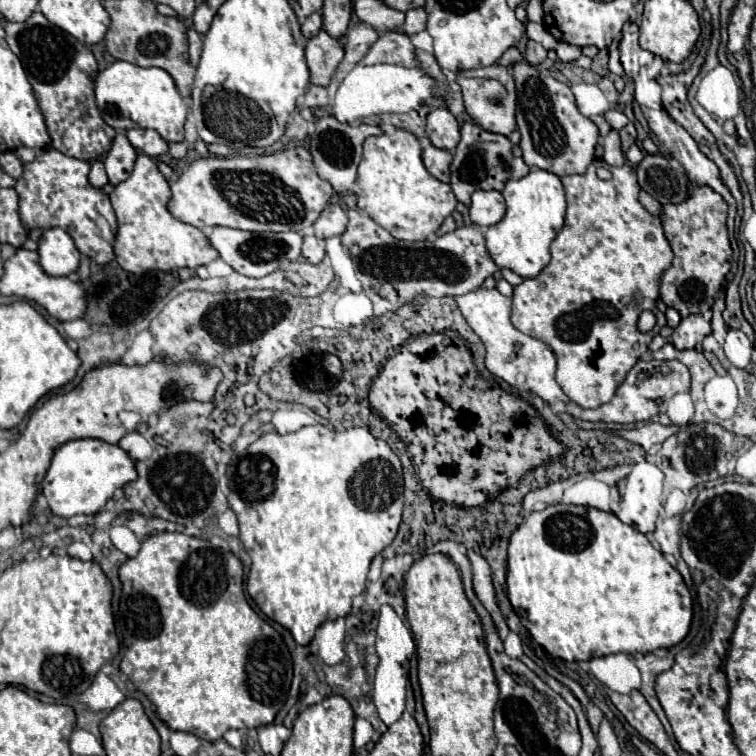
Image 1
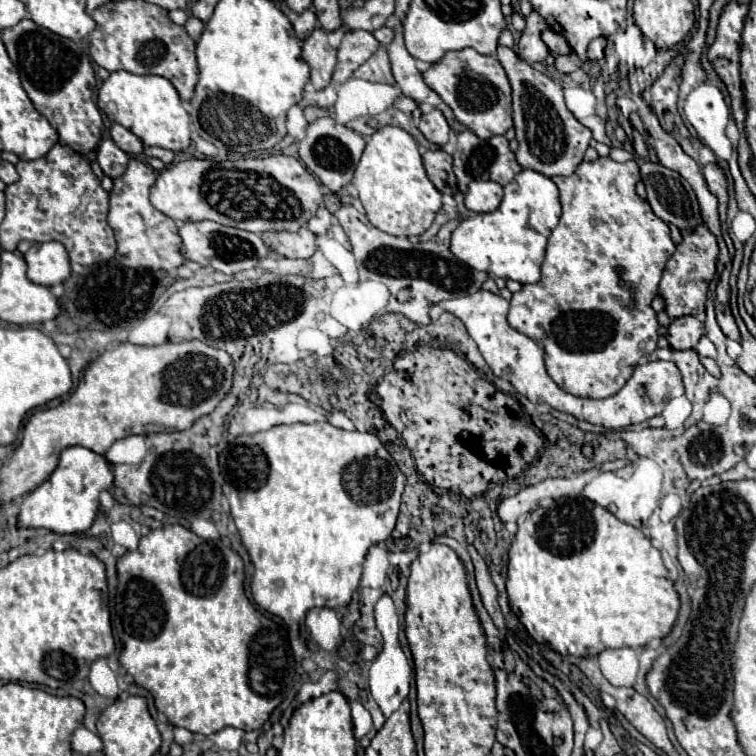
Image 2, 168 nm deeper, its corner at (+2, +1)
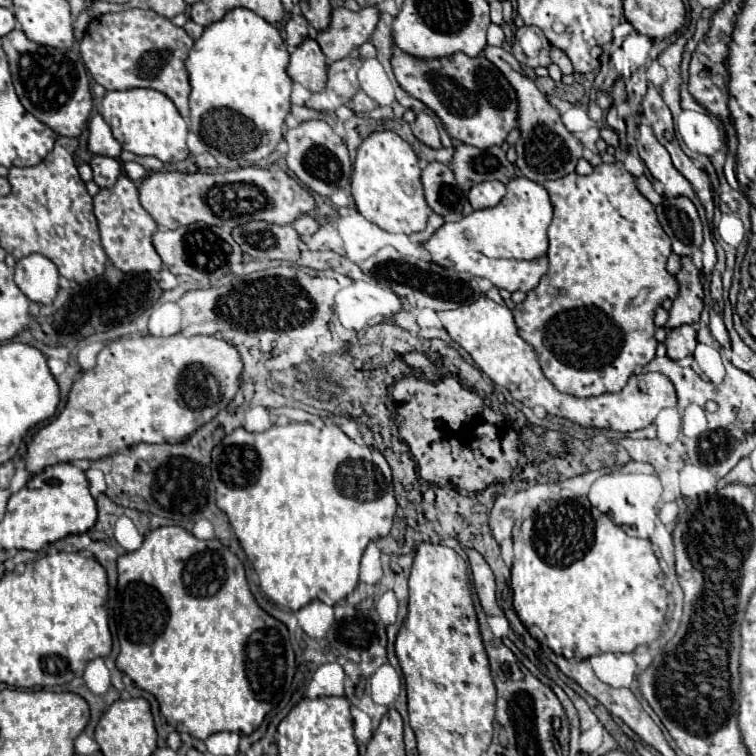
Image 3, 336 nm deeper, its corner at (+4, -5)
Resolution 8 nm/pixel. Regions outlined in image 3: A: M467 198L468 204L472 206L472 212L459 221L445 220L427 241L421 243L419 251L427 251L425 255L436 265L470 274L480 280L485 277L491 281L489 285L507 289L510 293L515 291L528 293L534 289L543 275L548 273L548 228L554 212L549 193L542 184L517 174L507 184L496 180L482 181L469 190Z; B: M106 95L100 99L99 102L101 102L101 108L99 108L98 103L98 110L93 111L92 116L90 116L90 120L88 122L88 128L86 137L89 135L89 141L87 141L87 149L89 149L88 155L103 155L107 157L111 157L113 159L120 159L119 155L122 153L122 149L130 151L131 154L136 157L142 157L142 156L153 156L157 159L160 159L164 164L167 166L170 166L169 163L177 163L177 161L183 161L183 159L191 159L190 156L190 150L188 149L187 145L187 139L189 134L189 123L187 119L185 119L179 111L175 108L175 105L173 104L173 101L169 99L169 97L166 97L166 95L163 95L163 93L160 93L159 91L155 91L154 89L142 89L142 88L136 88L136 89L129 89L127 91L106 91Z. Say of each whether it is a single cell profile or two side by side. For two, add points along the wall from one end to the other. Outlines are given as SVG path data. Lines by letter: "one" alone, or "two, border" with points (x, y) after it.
A: two, border (506, 184), (506, 190), (496, 204), (472, 210)
B: two, border (98, 110), (109, 127), (112, 136), (122, 148)

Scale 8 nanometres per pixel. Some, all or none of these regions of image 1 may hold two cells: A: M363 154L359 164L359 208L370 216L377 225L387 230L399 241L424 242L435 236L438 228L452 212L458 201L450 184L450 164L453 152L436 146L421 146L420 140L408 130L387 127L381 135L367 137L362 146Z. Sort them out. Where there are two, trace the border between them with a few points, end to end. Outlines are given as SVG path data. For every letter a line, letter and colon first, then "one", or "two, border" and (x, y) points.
A: two, border (423, 147), (421, 149), (423, 165), (435, 177), (447, 183)

